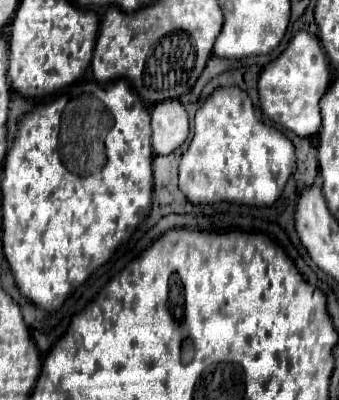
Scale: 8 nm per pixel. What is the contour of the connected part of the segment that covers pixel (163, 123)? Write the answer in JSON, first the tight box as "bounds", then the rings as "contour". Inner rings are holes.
{"bounds":[152,101,190,155],"contour":[[[164,101],[152,109],[152,147],[156,155],[170,155],[190,135],[188,115],[178,101]]]}

